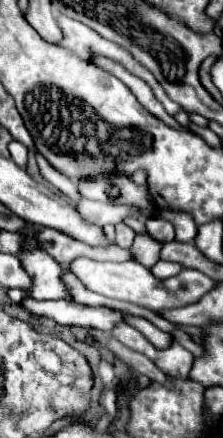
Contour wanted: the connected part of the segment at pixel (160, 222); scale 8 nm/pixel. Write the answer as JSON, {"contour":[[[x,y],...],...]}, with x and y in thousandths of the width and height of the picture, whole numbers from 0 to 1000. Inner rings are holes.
{"contour":[[[668,495],[650,505],[650,518],[659,518],[659,532],[713,550],[713,555],[749,555],[749,550],[776,550],[785,546],[785,527],[776,527],[776,514],[758,514],[740,500],[722,495]]]}

